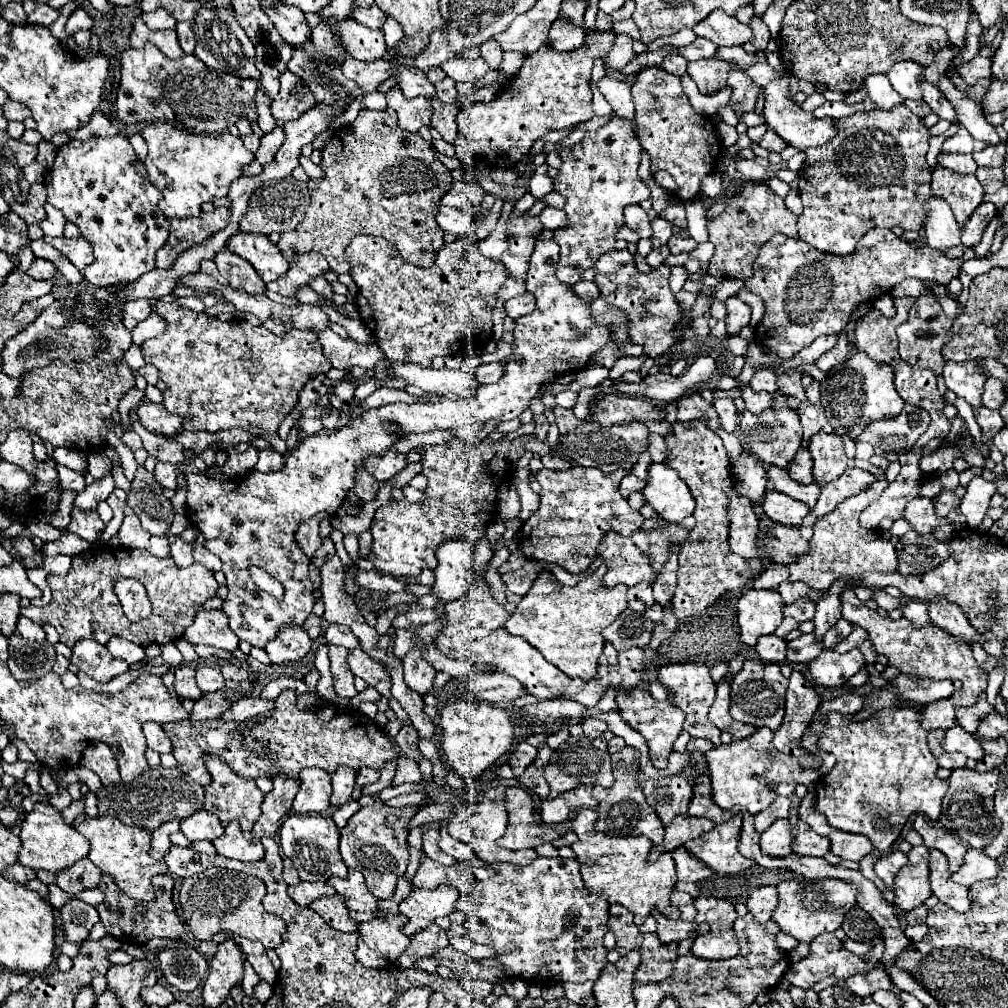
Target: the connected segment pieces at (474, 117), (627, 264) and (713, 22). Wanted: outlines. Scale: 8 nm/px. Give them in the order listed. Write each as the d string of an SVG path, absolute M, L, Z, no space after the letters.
M593 32L587 34L583 46L575 50L557 52L545 44L537 52L527 54L521 70L501 86L497 98L461 108L457 116L457 134L465 138L471 152L483 162L493 168L513 168L529 156L537 138L591 118L591 68L597 58L609 52L613 40L613 32Z
M609 250L597 260L593 268L597 272L595 284L599 286L601 296L609 304L621 308L629 318L629 342L645 346L645 354L651 358L657 358L663 352L671 350L671 346L675 344L671 330L679 320L679 306L669 290L671 266L663 264L653 272L643 274L635 268L635 260L629 250Z
M713 10L703 22L695 26L695 34L719 46L739 46L749 42L751 28L741 24L735 16L725 14L723 10Z

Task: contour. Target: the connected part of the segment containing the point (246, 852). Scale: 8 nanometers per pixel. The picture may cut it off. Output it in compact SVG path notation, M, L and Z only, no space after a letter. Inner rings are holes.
M231 822L225 828L225 834L213 840L213 844L217 852L227 858L255 862L265 856L265 848L261 846L261 840L257 840L257 836L253 836L251 832L243 832L239 828L239 822Z

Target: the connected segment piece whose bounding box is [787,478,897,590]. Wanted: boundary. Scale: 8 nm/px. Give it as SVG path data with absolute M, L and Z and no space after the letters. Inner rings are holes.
M875 480L869 490L847 498L837 506L831 514L819 518L813 524L813 538L809 542L809 552L799 558L797 562L789 564L789 582L805 582L807 586L815 590L827 590L833 580L851 576L859 578L865 572L895 572L897 570L897 556L895 556L895 546L881 536L877 530L867 530L859 524L859 514L869 506L869 502L877 500L881 492L889 486L889 482Z

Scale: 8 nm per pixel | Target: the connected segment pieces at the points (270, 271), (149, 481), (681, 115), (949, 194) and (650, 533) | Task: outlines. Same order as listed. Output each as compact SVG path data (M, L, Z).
M237 232L227 240L225 250L233 250L233 254L245 258L267 284L289 270L289 262L283 258L281 250L261 234Z
M145 466L137 468L137 474L131 482L129 508L139 516L143 528L155 536L167 536L173 522L173 504L163 494L163 486L155 480L155 474Z
M645 68L637 74L631 92L639 142L651 156L651 174L655 174L655 170L669 172L677 182L679 200L687 202L697 198L701 192L701 178L713 172L711 162L717 160L717 136L701 124L701 116L689 104L679 76L663 68Z
M941 166L933 170L931 192L949 202L953 216L961 228L965 226L969 214L973 214L973 210L983 202L983 188L973 174L961 176Z
M669 522L667 526L655 526L649 530L637 530L631 534L633 544L651 556L653 560L653 568L659 570L661 564L665 564L665 560L671 556L671 546L673 542L677 542L679 546L687 540L689 530L683 528L681 524Z

